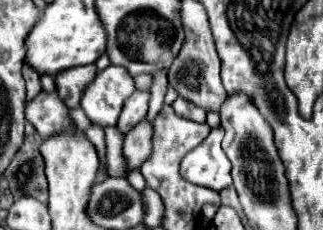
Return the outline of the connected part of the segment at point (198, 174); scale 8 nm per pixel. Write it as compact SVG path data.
M211 128L209 136L183 158L181 174L185 180L213 190L231 186L231 162L221 148L221 140L223 128Z

